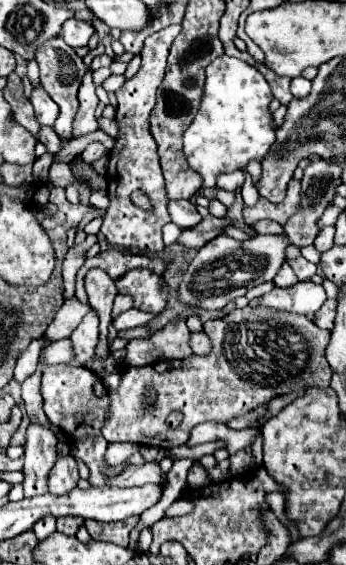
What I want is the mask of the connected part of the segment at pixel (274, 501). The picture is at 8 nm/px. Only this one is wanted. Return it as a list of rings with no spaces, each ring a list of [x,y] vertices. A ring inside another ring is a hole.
[[[269,492],[267,494],[267,504],[273,510],[273,514],[283,520],[283,496],[279,492]]]

